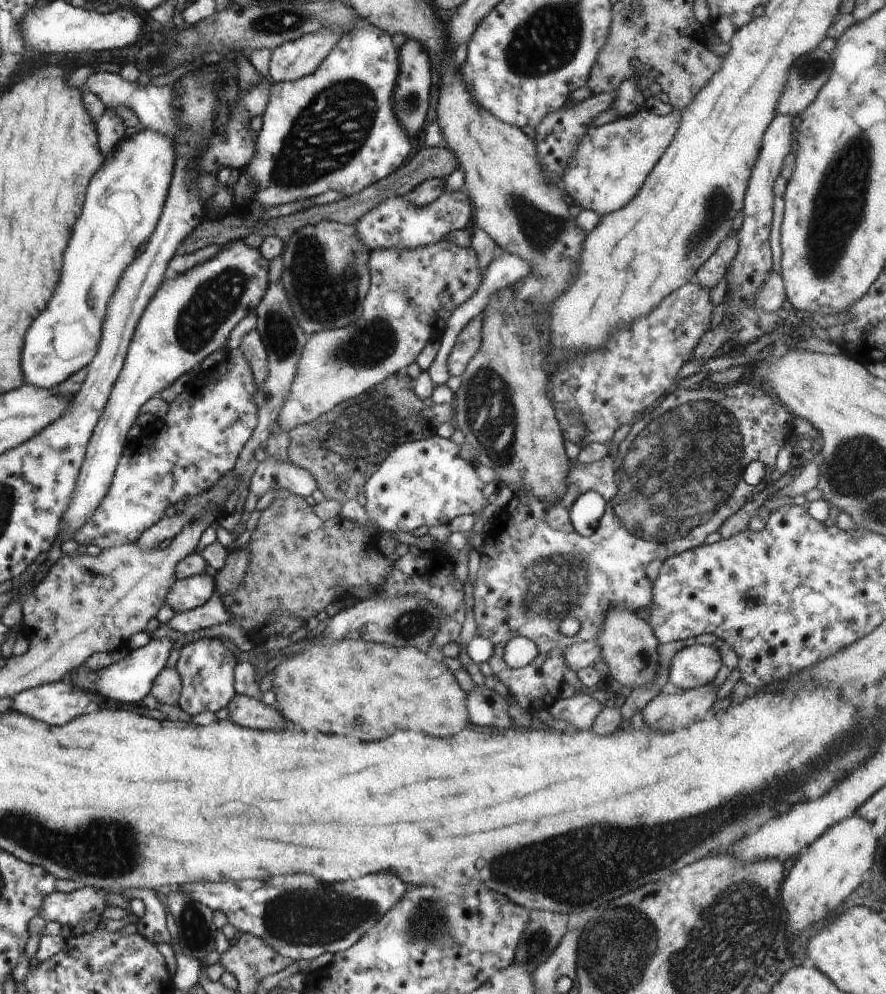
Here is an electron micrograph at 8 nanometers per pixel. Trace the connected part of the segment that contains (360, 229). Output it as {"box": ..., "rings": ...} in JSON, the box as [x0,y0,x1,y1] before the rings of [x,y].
{"box":[353,190,472,251],"rings":[[[466,190],[459,192],[444,192],[434,204],[426,208],[416,208],[410,204],[404,196],[393,196],[386,198],[382,204],[371,208],[366,214],[363,214],[353,224],[358,238],[366,244],[371,251],[388,250],[388,248],[418,248],[418,246],[428,246],[454,230],[460,230],[468,226],[472,218],[472,203]]]}

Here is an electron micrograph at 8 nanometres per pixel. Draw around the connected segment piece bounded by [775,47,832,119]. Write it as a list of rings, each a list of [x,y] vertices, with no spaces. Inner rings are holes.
[[[819,47],[798,56],[790,66],[788,80],[778,98],[775,114],[796,118],[814,102],[823,84],[830,78],[832,59]]]

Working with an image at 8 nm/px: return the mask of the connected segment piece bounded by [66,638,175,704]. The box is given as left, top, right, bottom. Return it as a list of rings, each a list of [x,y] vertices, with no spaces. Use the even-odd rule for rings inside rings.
[[[151,638],[145,646],[131,650],[126,657],[107,667],[92,670],[84,664],[83,667],[70,672],[66,680],[81,689],[95,691],[105,698],[136,704],[151,692],[152,683],[156,676],[164,670],[174,643],[172,638]]]

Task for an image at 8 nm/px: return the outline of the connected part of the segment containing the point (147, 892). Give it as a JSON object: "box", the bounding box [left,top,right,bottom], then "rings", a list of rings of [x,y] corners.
{"box":[121,888,177,975],"rings":[[[148,888],[124,889],[121,895],[128,901],[136,898],[144,902],[146,912],[143,918],[136,922],[138,934],[153,941],[160,954],[164,956],[170,974],[174,975],[177,962],[171,947],[171,936],[166,929],[165,906],[160,902],[155,891]]]}

